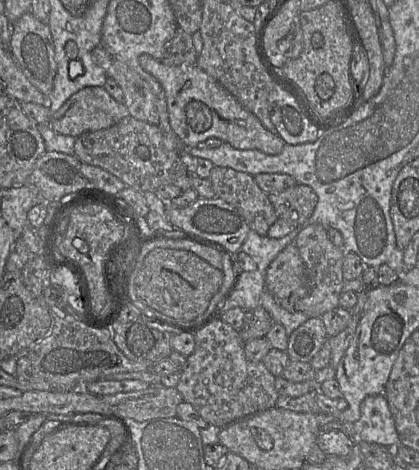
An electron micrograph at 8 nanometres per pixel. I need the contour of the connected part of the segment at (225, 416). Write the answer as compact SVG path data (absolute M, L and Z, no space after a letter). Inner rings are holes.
M220 318L195 334L194 351L187 356L186 366L180 372L180 380L176 388L182 395L183 401L190 403L209 425L222 428L276 406L278 398L275 387L276 377L269 372L262 362L249 361L244 353L244 345L239 331Z

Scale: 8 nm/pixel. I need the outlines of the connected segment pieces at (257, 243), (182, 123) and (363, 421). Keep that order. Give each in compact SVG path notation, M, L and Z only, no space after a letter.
M293 227L292 231L282 238L270 238L267 235L261 236L254 230L248 232L241 251L248 254L257 264L257 270L264 276L267 268L276 256L295 238L302 227Z
M148 54L139 57L140 66L162 86L172 131L187 149L208 138L218 138L240 150L257 149L268 155L281 153L285 142L267 130L260 120L197 65L168 66Z
M383 394L368 396L360 404L360 418L354 423L356 442L375 443L395 451L400 440Z

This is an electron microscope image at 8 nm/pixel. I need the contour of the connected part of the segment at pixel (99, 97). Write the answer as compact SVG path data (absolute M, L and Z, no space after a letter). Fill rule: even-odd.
M85 87L51 113L49 126L57 133L77 138L87 132L109 128L129 115L124 103L118 103L104 87Z

